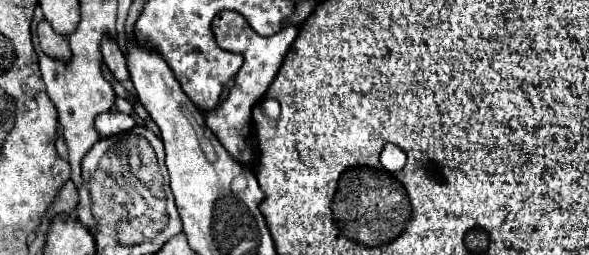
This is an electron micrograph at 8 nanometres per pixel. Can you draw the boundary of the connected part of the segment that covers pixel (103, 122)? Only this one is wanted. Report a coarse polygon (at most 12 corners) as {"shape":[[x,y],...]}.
{"shape":[[107,111],[95,119],[101,137],[129,131],[131,115]]}

